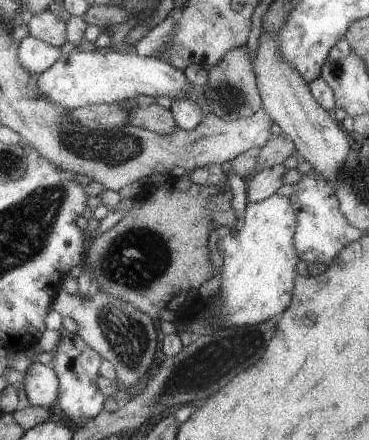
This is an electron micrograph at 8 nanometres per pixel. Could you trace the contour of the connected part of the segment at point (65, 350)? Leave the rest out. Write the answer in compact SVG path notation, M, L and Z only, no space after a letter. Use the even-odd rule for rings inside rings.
M62 331L56 346L52 352L50 364L59 378L57 387L58 404L56 410L60 410L68 420L72 422L82 422L88 418L94 418L102 410L104 395L96 388L97 379L102 375L102 369L99 367L103 358L99 353L83 341L83 338L77 333L68 333Z

